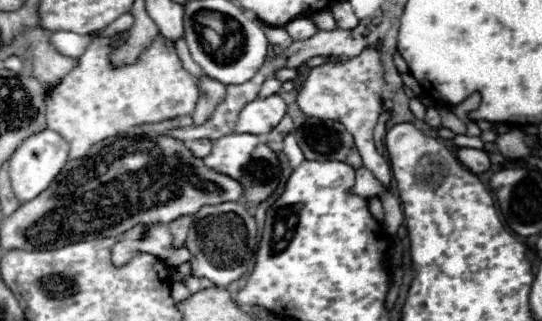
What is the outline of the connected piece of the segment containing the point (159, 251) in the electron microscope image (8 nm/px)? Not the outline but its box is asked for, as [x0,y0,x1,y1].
[114,225,190,265]

